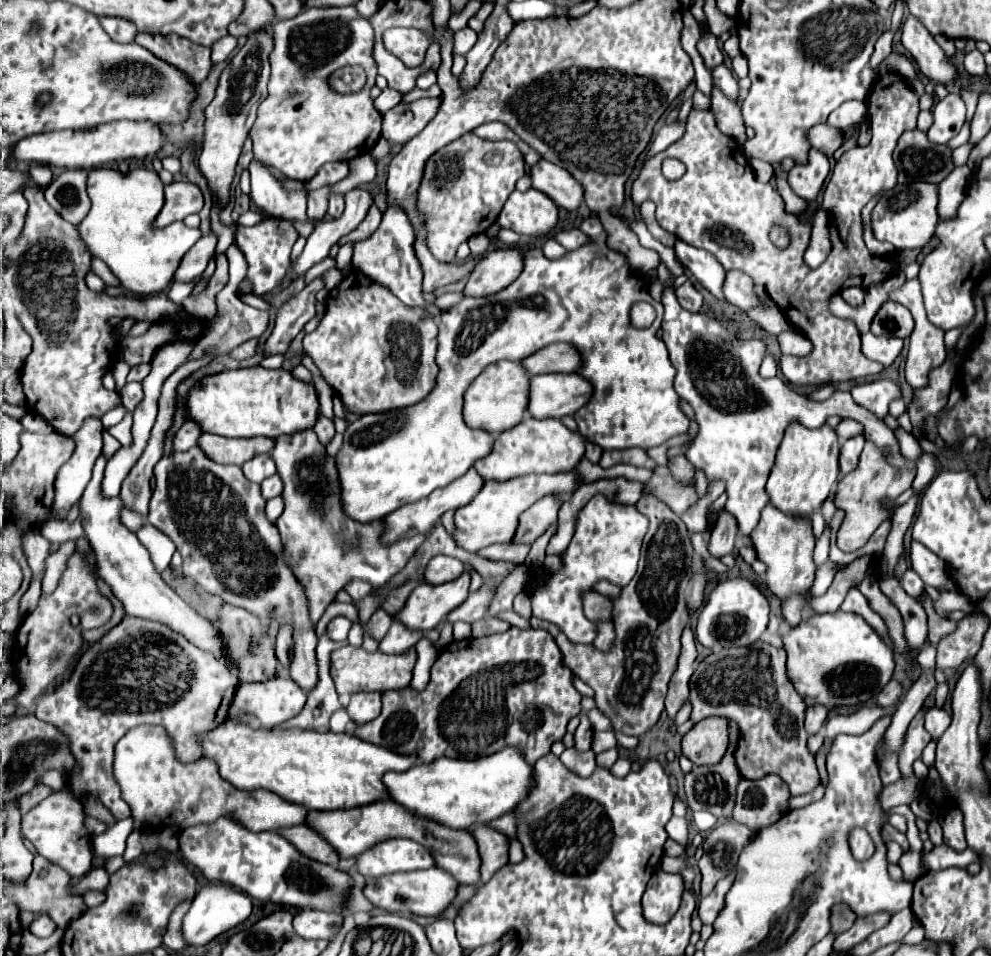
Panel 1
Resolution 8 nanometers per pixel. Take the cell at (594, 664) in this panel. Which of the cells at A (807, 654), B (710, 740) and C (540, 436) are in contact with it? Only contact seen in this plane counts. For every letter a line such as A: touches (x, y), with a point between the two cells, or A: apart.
A: apart
B: apart
C: apart

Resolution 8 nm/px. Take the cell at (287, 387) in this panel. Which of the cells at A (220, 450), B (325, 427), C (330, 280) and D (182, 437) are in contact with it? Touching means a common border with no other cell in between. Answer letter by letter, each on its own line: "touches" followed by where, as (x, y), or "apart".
A: touches (238, 437)
B: touches (316, 421)
C: apart
D: touches (197, 423)

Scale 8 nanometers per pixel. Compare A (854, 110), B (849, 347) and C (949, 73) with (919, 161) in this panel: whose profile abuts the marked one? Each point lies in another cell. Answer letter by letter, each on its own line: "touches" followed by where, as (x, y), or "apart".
A: apart
B: touches (894, 149)
C: apart

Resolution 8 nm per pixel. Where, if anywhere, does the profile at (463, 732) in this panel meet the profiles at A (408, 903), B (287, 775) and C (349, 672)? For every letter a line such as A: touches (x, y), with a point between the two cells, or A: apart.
A: apart
B: touches (386, 747)
C: touches (394, 689)

